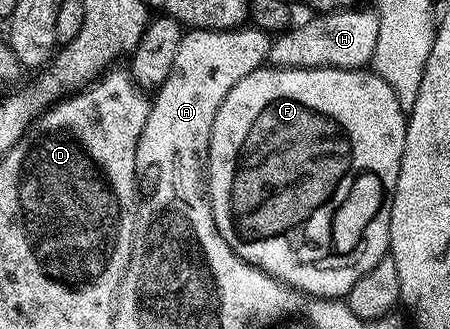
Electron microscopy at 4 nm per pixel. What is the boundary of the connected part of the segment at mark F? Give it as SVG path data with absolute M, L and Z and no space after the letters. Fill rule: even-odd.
M265 65L254 73L242 77L222 101L214 117L214 129L210 133L208 162L206 164L206 186L208 199L212 202L212 216L218 225L218 233L250 265L262 269L268 275L281 279L297 291L317 295L323 299L340 299L354 289L354 281L362 273L370 273L378 261L389 254L390 209L394 189L398 185L398 169L402 161L402 149L406 141L408 121L406 113L399 107L398 97L372 69L338 69L329 67L273 67Z

